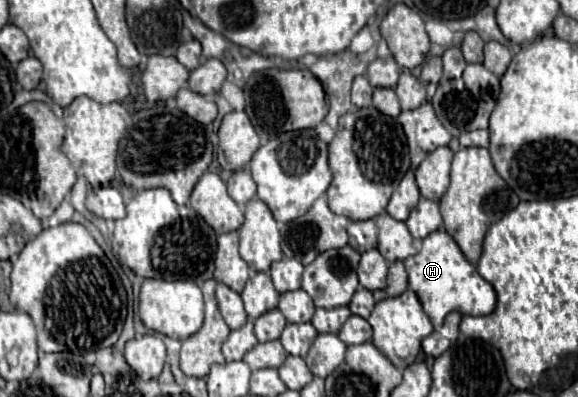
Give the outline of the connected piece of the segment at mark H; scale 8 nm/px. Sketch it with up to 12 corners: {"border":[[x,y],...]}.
{"border":[[444,229],[404,265],[434,329],[488,315],[494,287]]}

